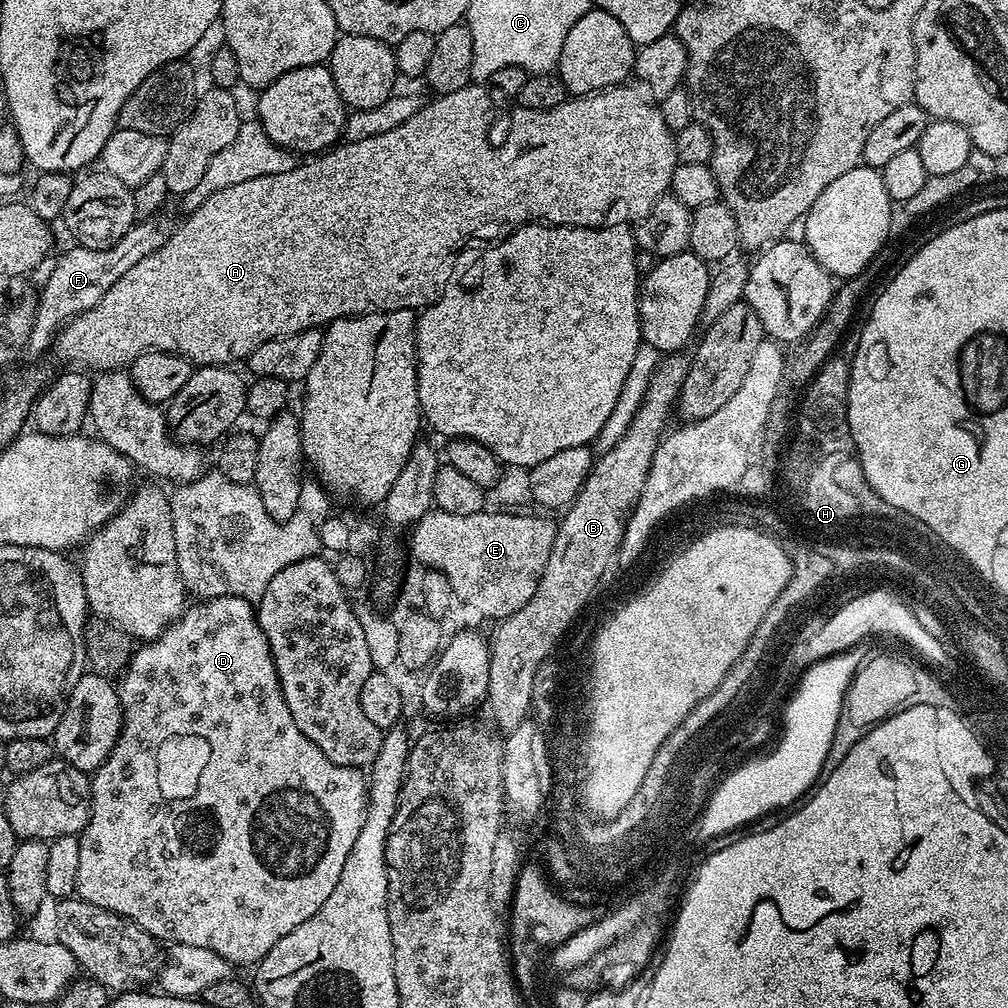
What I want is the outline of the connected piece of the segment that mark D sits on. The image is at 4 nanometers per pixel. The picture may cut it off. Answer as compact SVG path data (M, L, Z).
M216 596L207 597L199 601L201 604L197 608L185 607L180 613L178 620L172 624L163 634L157 636L151 642L144 642L132 653L132 660L124 669L118 680L118 691L120 693L120 711L124 714L124 723L120 726L120 737L116 739L116 745L111 754L102 762L102 766L91 773L90 783L92 785L92 809L88 815L86 826L78 833L80 845L78 846L78 882L76 883L75 895L79 899L90 902L99 908L105 908L107 912L116 912L126 920L132 920L138 926L142 926L157 941L173 940L173 945L179 946L202 946L214 950L216 956L227 960L233 966L239 964L249 964L255 966L263 960L264 955L273 948L290 930L302 926L306 918L310 918L334 894L334 888L338 886L338 878L342 878L342 866L346 866L346 858L354 850L354 842L358 842L358 834L364 825L364 817L368 811L369 785L366 783L366 776L359 768L347 768L341 764L335 764L313 740L308 738L300 728L298 722L294 720L294 714L290 714L290 706L284 697L284 690L280 683L280 675L276 672L276 659L272 656L272 647L268 644L268 638L258 619L257 609L251 599L244 599L240 596Z

